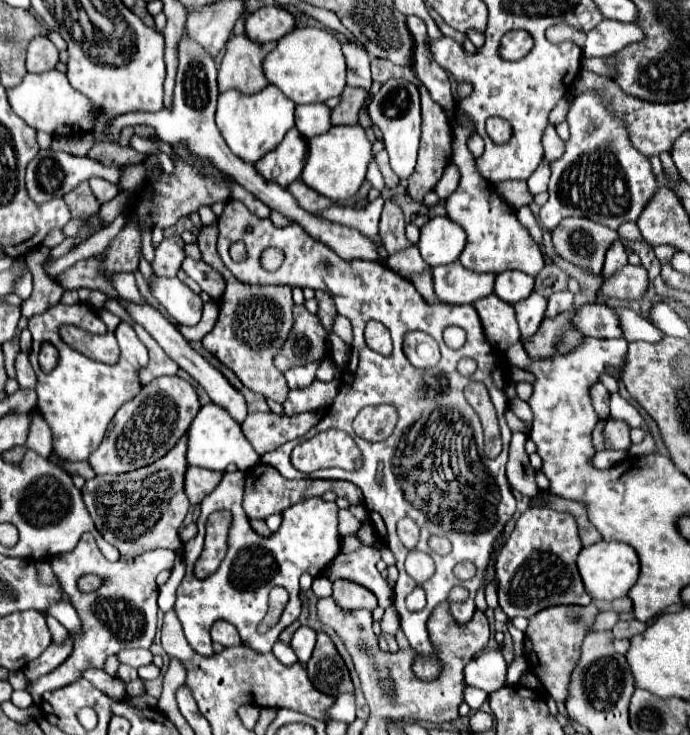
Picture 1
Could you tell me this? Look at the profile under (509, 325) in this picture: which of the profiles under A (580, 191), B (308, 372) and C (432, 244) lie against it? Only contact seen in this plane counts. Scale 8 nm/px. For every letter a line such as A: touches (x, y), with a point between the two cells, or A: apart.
A: apart
B: apart
C: apart

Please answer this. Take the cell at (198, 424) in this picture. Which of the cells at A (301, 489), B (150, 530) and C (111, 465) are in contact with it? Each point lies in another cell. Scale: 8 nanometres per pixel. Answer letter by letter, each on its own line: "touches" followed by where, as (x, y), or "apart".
A: touches (252, 466)
B: touches (185, 451)
C: touches (192, 420)

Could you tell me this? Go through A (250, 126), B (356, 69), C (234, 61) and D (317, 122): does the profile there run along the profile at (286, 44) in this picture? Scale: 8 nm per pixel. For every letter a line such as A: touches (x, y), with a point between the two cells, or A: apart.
A: touches (282, 92)
B: touches (345, 63)
C: touches (261, 64)
D: touches (310, 103)

